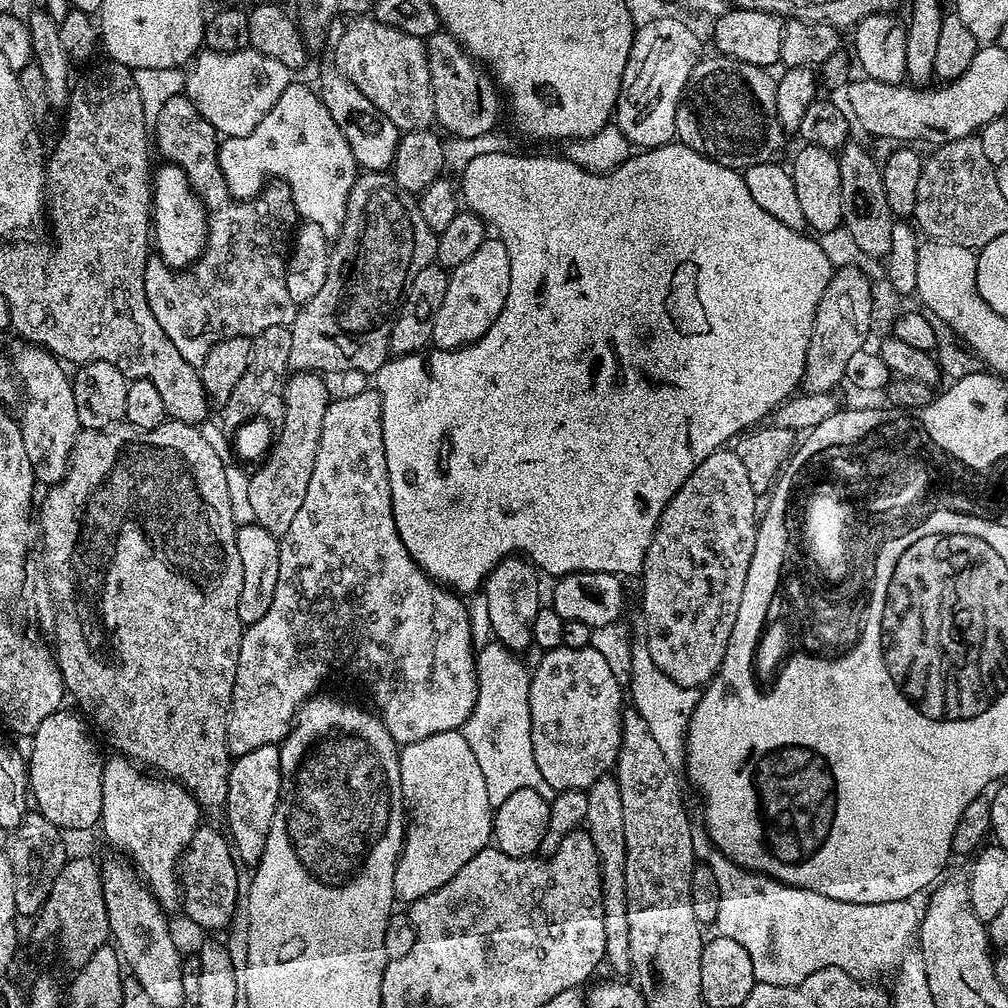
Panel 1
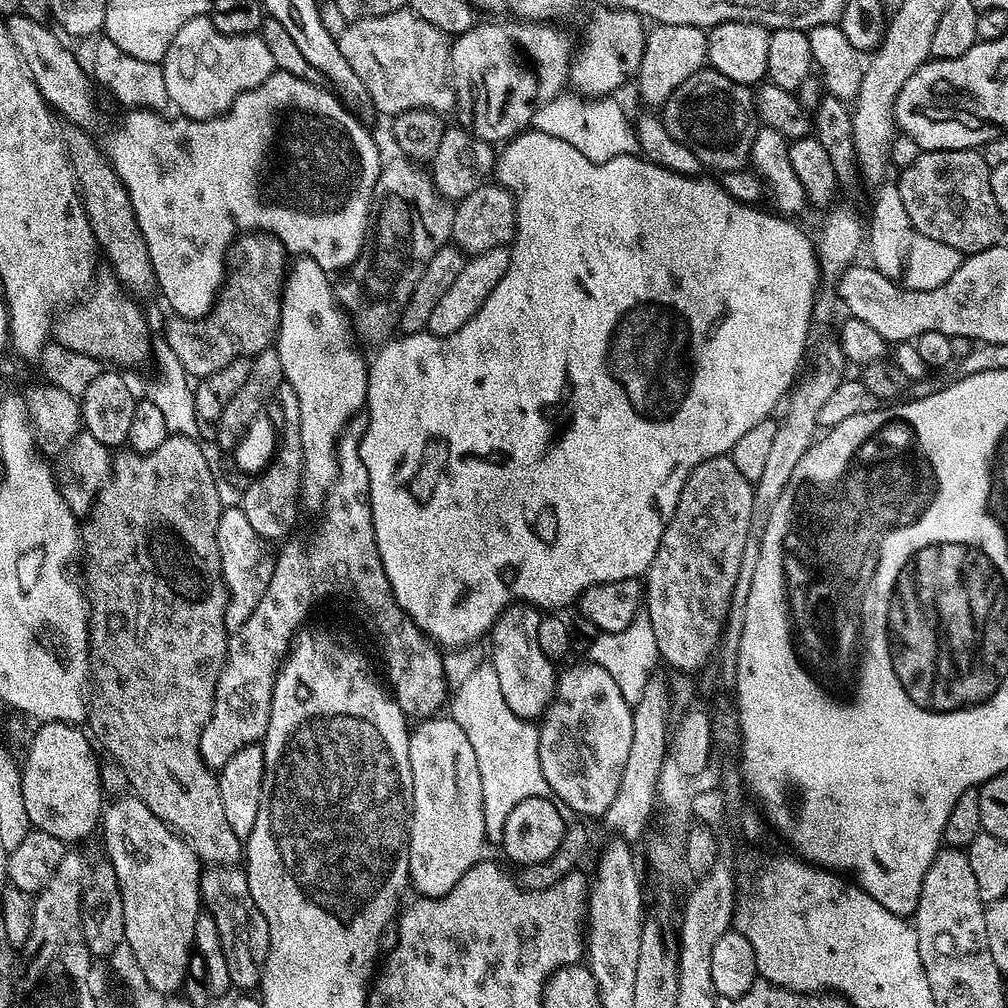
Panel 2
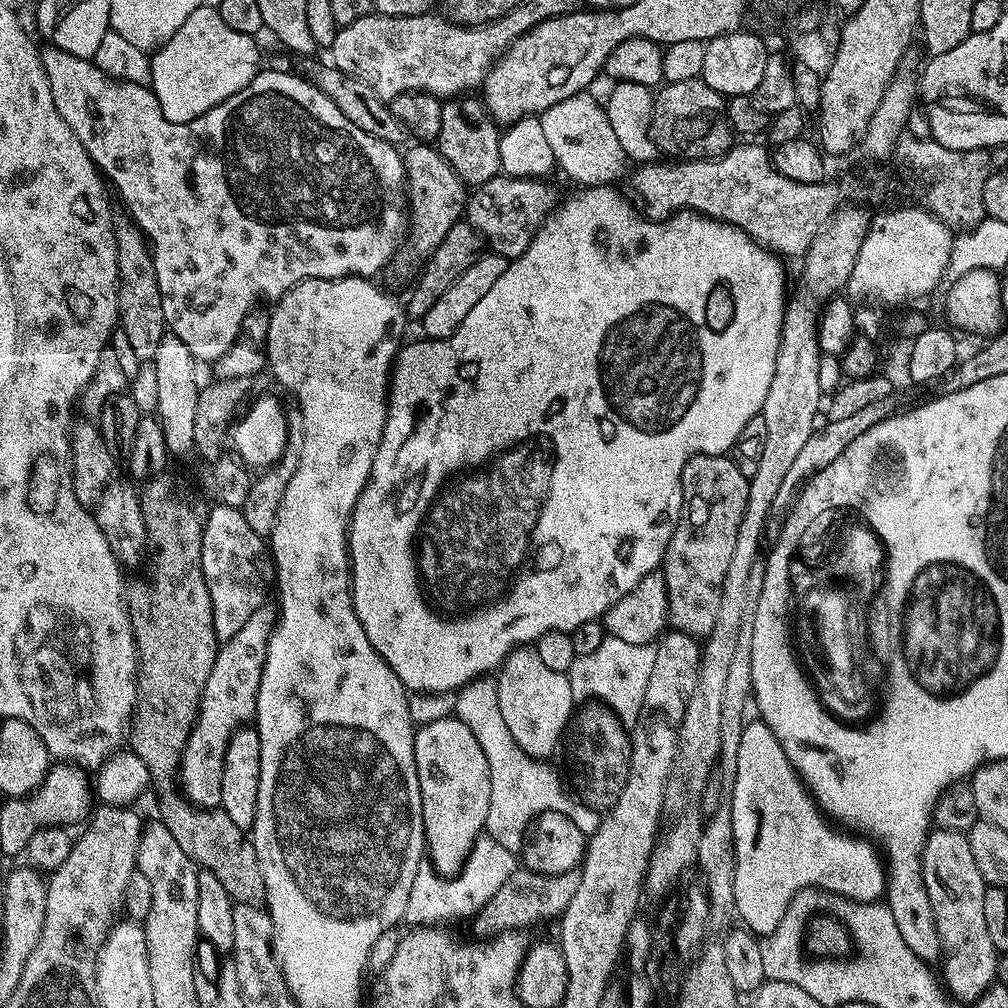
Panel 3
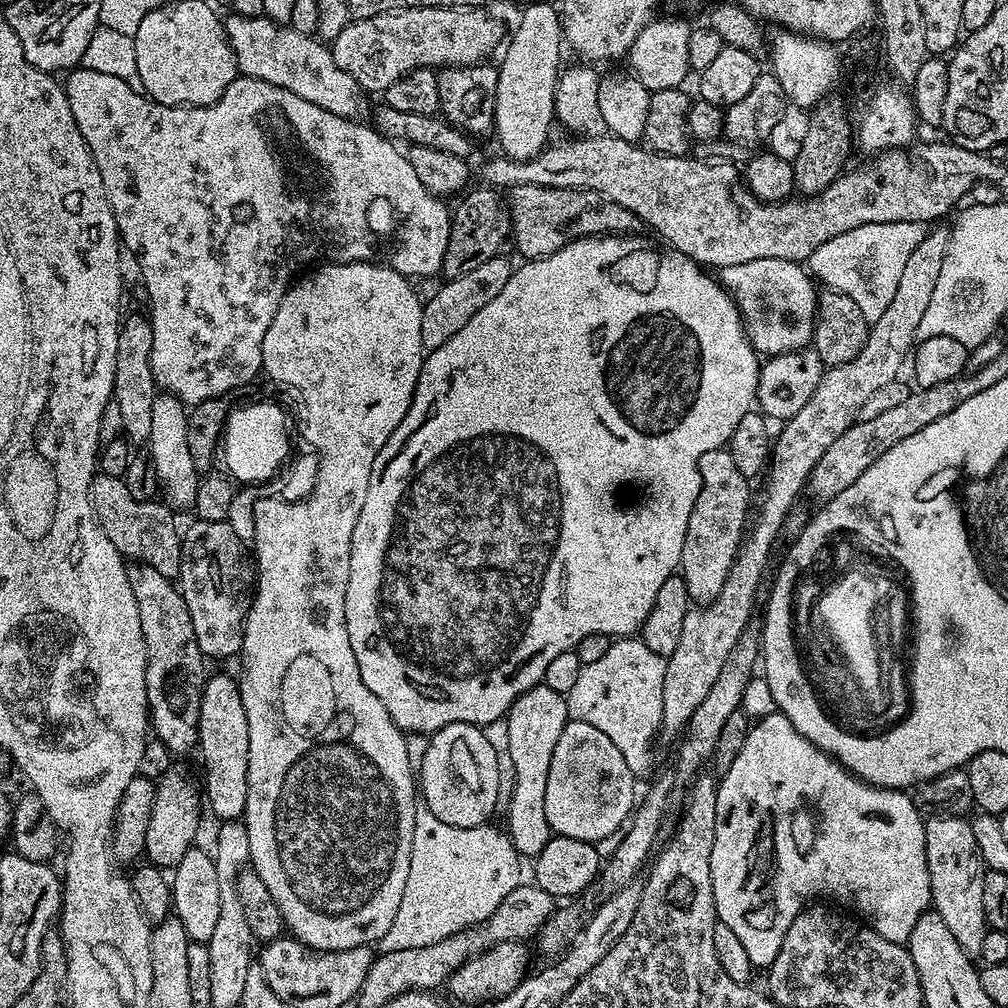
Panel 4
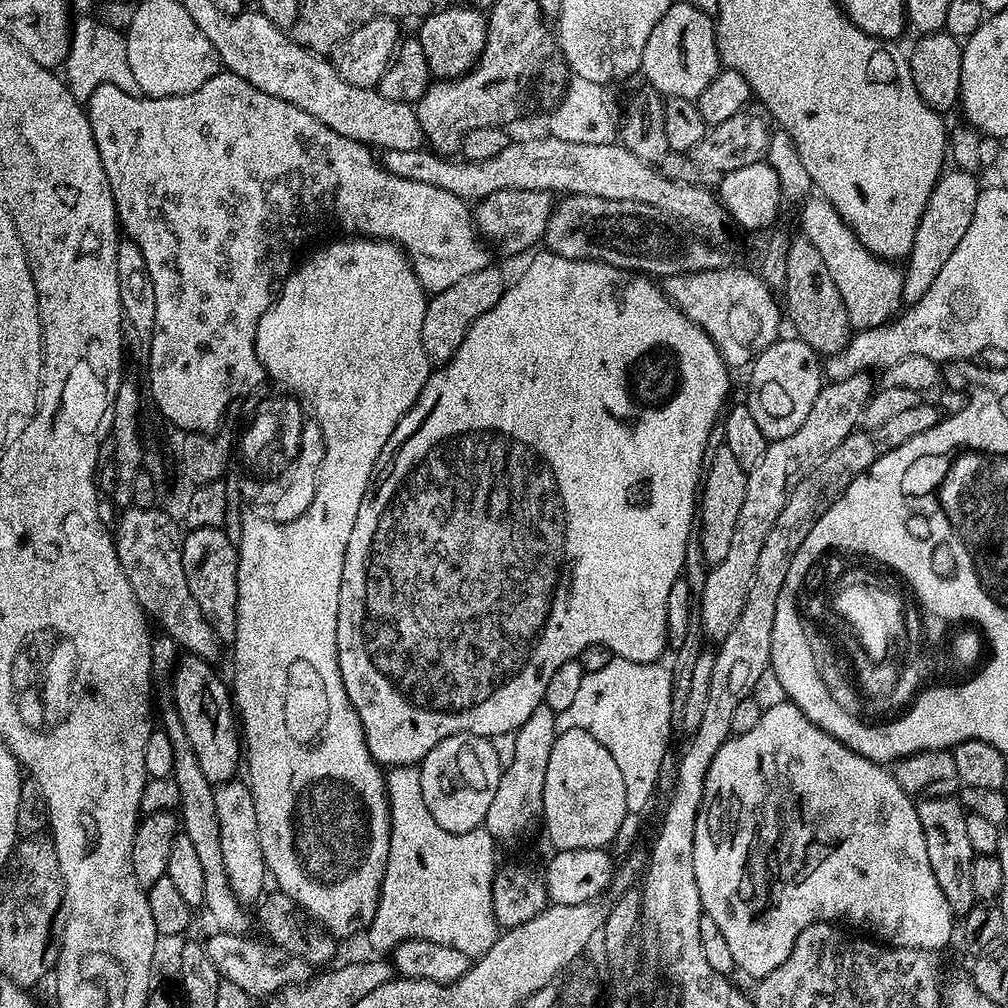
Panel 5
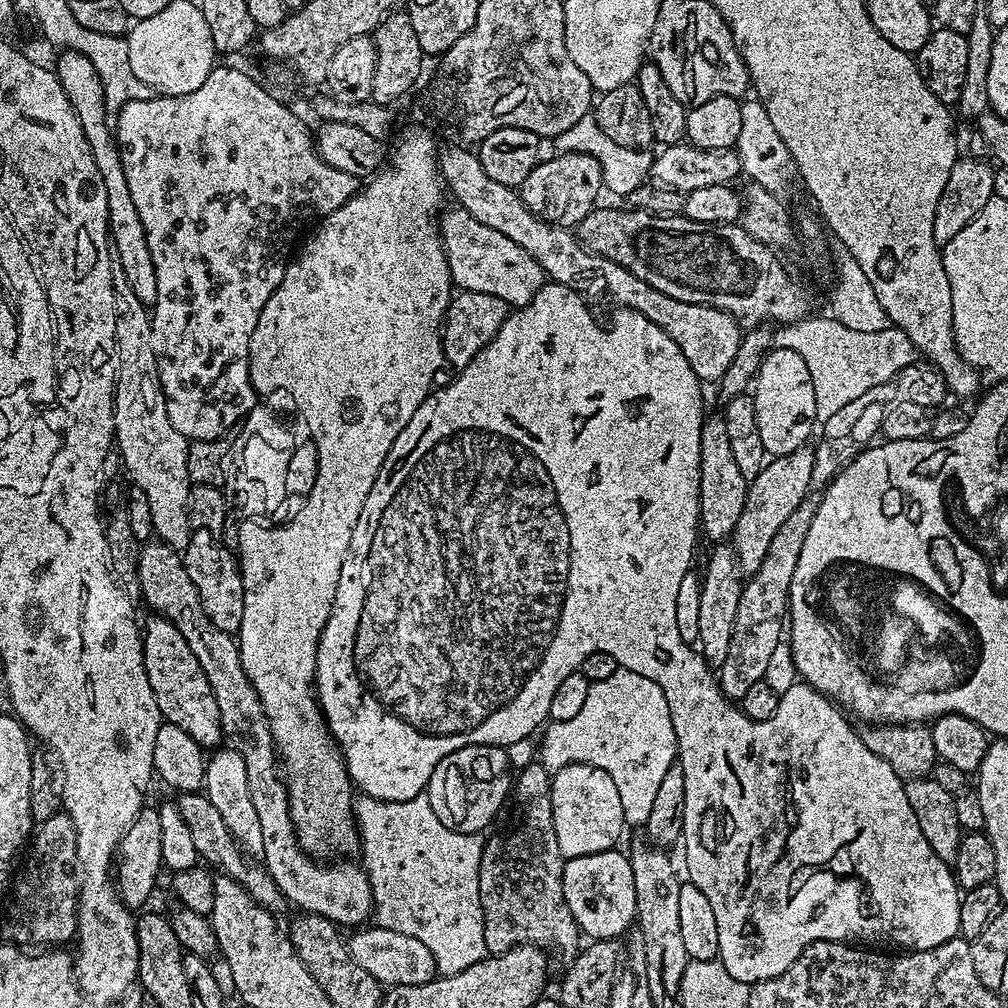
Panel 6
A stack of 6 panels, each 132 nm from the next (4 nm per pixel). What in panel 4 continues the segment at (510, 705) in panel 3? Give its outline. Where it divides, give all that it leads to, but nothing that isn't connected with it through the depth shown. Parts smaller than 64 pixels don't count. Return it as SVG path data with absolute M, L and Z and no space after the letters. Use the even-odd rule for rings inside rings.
M541 682L535 688L526 690L514 701L506 719L510 734L510 762L514 766L506 831L521 857L535 858L542 854L546 842L554 835L547 824L545 814L546 778L554 746L557 745L562 728L569 720L565 693L550 690Z

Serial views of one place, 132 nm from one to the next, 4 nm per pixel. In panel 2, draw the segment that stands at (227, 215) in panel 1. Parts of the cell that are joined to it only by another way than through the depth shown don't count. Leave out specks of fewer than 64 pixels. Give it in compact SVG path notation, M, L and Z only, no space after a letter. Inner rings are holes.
M267 232L241 234L232 241L226 257L226 275L220 288L216 304L201 320L182 320L172 318L166 330L170 349L174 350L189 377L203 378L230 366L230 362L257 356L273 347L276 331L280 329L280 297L284 295L284 277L286 275L286 253L284 245Z

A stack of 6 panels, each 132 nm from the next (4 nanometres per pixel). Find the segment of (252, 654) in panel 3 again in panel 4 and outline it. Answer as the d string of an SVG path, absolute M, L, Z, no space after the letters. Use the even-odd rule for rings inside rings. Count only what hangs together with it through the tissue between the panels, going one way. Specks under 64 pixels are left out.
M172 766L155 781L154 810L150 814L150 826L146 830L143 855L161 870L174 870L182 862L182 854L197 843L196 831L200 828L200 804L202 808L202 788L192 781L192 776L184 768Z

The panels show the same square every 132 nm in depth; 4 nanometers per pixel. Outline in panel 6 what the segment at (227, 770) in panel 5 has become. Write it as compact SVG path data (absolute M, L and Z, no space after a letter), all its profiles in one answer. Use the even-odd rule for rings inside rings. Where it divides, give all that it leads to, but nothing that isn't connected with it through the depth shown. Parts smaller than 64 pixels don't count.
M155 614L149 617L148 625L145 623L142 628L144 665L160 715L165 721L181 727L204 750L215 749L221 743L222 729L218 702L214 700L214 690L210 690L210 682L206 682L206 673L198 658L194 658L186 638L182 638L182 634L174 630L166 617Z

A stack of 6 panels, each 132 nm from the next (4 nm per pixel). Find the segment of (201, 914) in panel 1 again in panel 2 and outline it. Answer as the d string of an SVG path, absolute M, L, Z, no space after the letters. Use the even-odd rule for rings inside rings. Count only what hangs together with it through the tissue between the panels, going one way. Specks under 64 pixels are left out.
M231 864L205 867L200 874L200 899L207 915L214 918L214 926L218 926L218 938L222 942L226 970L230 970L232 988L255 989L259 985L262 971L261 950L268 947L268 923L250 894L247 871ZM256 948L260 948L260 952Z

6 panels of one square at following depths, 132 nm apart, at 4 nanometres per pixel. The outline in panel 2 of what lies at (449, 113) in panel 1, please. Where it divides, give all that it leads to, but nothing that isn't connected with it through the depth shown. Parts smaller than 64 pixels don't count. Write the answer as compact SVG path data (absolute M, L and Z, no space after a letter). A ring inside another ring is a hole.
M496 18L493 20L496 20L493 24L477 22L473 28L466 30L451 41L452 59L450 61L450 75L452 78L452 86L456 90L454 116L460 119L457 120L459 127L465 128L466 131L470 134L474 134L480 140L487 140L489 144L496 146L501 142L507 142L519 136L521 132L529 127L531 119L534 118L534 114L538 113L538 110L540 110L542 106L546 106L548 102L565 91L566 85L569 83L568 72L572 69L574 48L573 45L568 45L568 40L564 37L563 30L556 28L560 26L557 26L555 23L521 22L516 18Z

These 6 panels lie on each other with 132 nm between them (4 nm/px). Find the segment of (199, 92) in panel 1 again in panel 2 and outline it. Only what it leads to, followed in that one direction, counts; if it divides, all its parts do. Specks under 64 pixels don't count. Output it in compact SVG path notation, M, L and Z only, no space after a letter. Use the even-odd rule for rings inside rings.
M211 15L190 18L162 61L168 104L176 107L186 120L209 120L222 116L246 90L254 90L277 71L274 57L266 42L258 34L250 36L223 36L214 30Z

